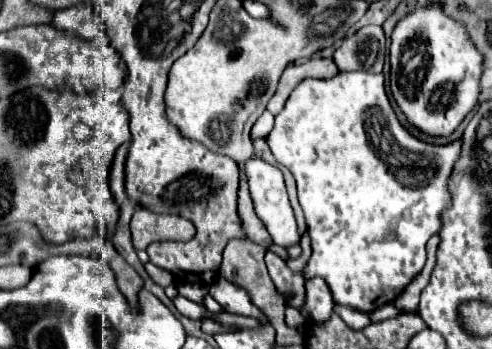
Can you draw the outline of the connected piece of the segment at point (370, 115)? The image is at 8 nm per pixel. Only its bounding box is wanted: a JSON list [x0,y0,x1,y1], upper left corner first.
[270,72,462,312]

